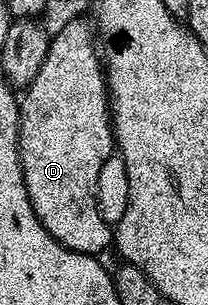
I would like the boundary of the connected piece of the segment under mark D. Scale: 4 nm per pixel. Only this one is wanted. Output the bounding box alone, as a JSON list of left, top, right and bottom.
[20,22,114,256]

